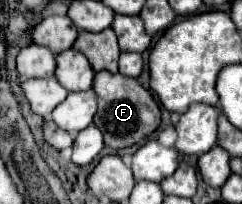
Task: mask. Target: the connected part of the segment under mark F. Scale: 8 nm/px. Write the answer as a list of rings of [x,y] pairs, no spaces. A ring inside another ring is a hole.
[[[97,72],[93,78],[93,90],[99,98],[99,110],[95,114],[93,124],[103,132],[105,144],[109,148],[127,148],[133,146],[141,140],[145,140],[149,134],[153,134],[159,128],[161,116],[159,116],[159,106],[153,98],[153,94],[143,88],[135,78],[123,76],[123,74],[111,74],[111,72]]]

